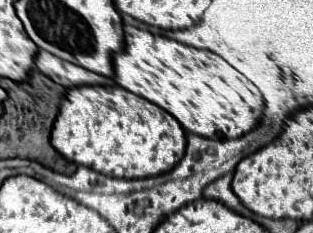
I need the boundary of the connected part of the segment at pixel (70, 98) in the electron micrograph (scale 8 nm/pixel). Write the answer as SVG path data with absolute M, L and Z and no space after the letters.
M79 86L67 90L55 128L53 148L75 164L83 164L111 178L147 178L169 172L185 152L181 124L155 104L119 86Z

